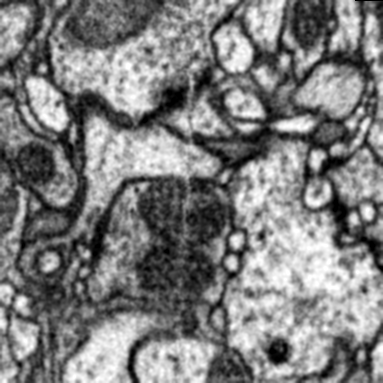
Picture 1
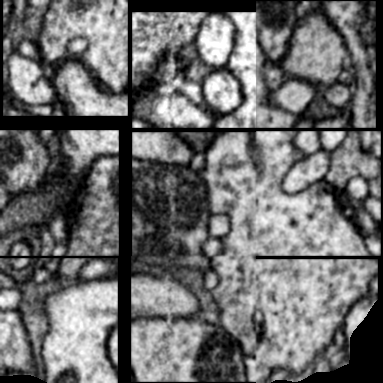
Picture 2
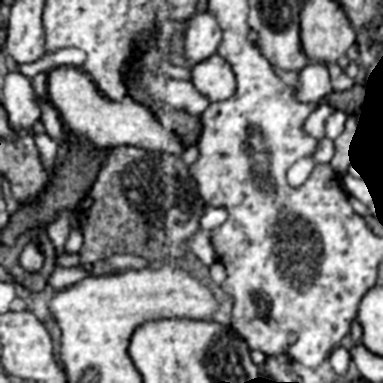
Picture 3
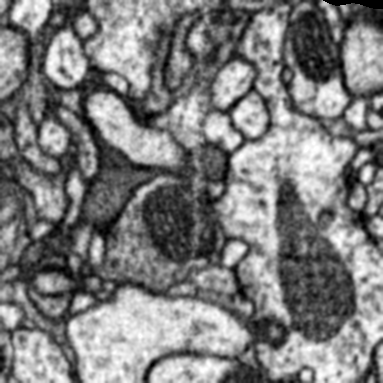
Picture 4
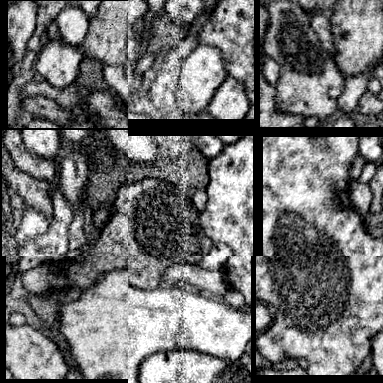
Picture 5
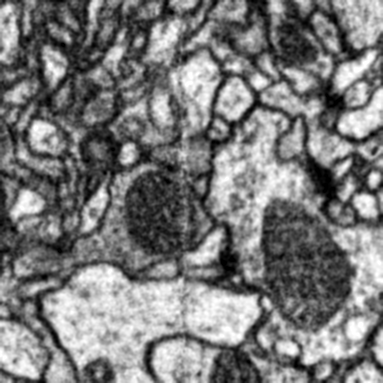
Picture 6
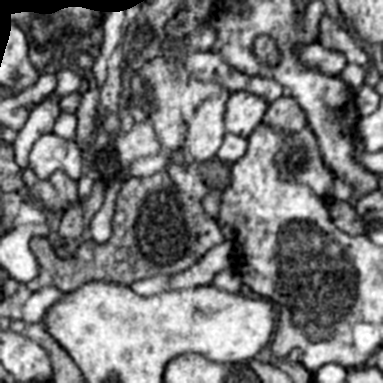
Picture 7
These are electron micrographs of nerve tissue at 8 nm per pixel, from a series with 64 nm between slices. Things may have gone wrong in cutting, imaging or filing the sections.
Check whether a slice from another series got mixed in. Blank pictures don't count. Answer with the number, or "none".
none

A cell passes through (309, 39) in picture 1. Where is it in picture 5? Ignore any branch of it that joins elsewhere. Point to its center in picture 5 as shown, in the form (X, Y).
(311, 82)

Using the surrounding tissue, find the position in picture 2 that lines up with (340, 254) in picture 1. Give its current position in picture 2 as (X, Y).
(321, 229)

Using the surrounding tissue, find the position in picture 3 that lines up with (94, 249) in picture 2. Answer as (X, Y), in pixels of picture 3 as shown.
(107, 247)

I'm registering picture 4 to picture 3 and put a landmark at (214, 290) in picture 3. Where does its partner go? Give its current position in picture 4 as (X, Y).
(234, 324)

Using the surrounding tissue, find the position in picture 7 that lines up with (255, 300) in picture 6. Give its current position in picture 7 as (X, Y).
(263, 310)

